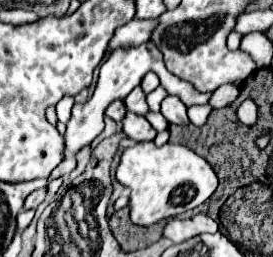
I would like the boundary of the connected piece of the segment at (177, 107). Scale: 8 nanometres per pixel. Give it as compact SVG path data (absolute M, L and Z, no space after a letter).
M167 95L161 103L161 115L171 123L171 125L187 125L189 119L187 119L187 109L185 105L181 103L179 97L173 97L173 95Z

